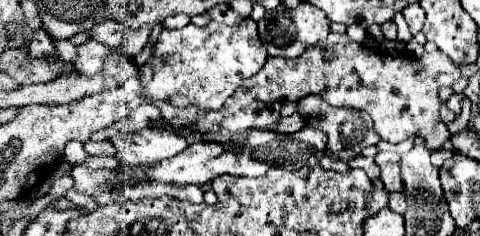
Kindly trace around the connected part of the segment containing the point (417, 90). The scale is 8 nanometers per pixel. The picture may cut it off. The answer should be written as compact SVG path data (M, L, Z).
M328 34L326 40L306 48L304 54L300 54L294 60L268 58L266 66L254 78L248 78L246 82L242 82L242 86L226 100L222 110L212 110L210 114L206 112L202 118L198 118L198 122L190 130L184 132L184 136L188 140L202 140L204 134L208 134L208 132L218 132L222 136L230 136L230 134L248 130L252 126L266 126L266 124L272 124L274 120L280 118L280 108L284 104L300 100L308 94L320 94L320 96L324 96L324 100L330 106L368 112L370 118L374 120L374 128L382 140L388 140L394 144L394 142L402 142L408 138L422 138L426 142L428 150L436 152L436 150L442 150L444 142L448 142L452 136L448 126L440 120L440 104L442 102L440 102L438 92L442 86L454 86L454 82L458 82L458 80L460 80L460 68L450 58L446 58L446 54L442 54L440 50L430 52L422 58L412 58L408 54L390 56L382 48L370 48L370 46L358 44L358 42L350 40L348 36Z

